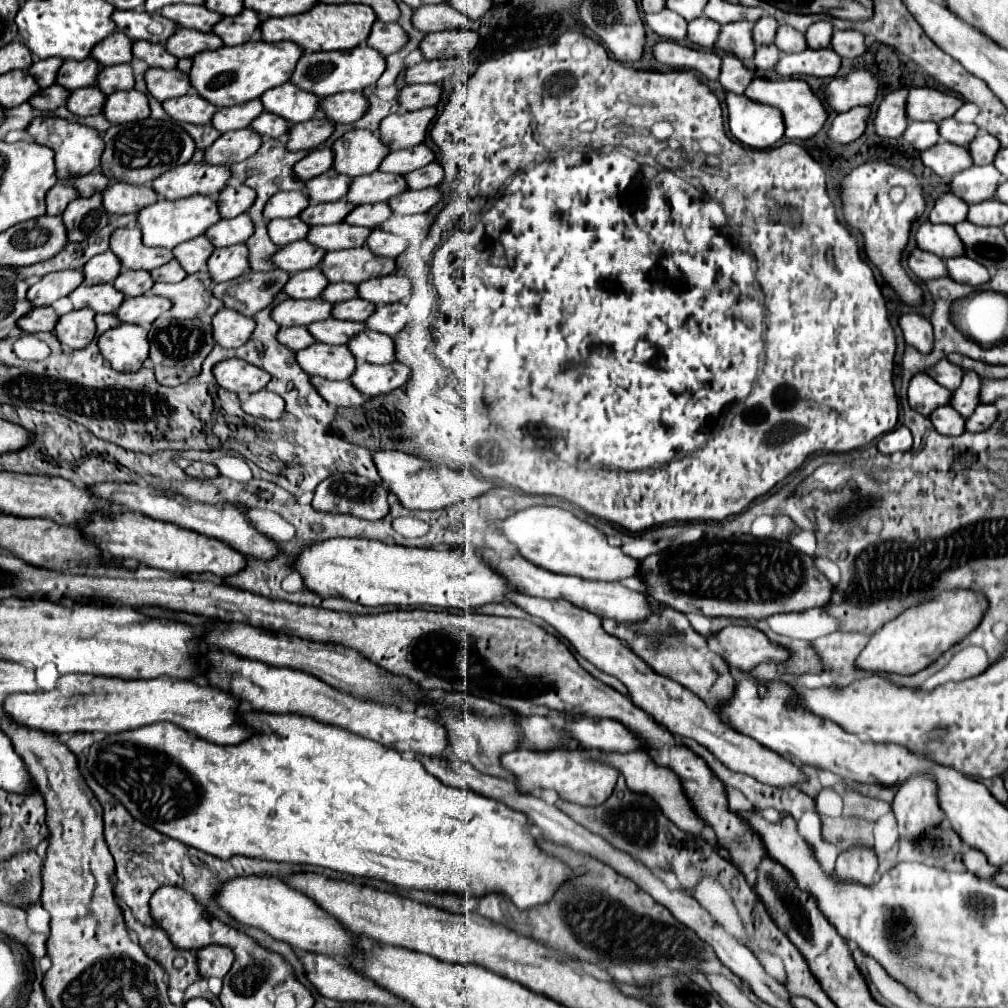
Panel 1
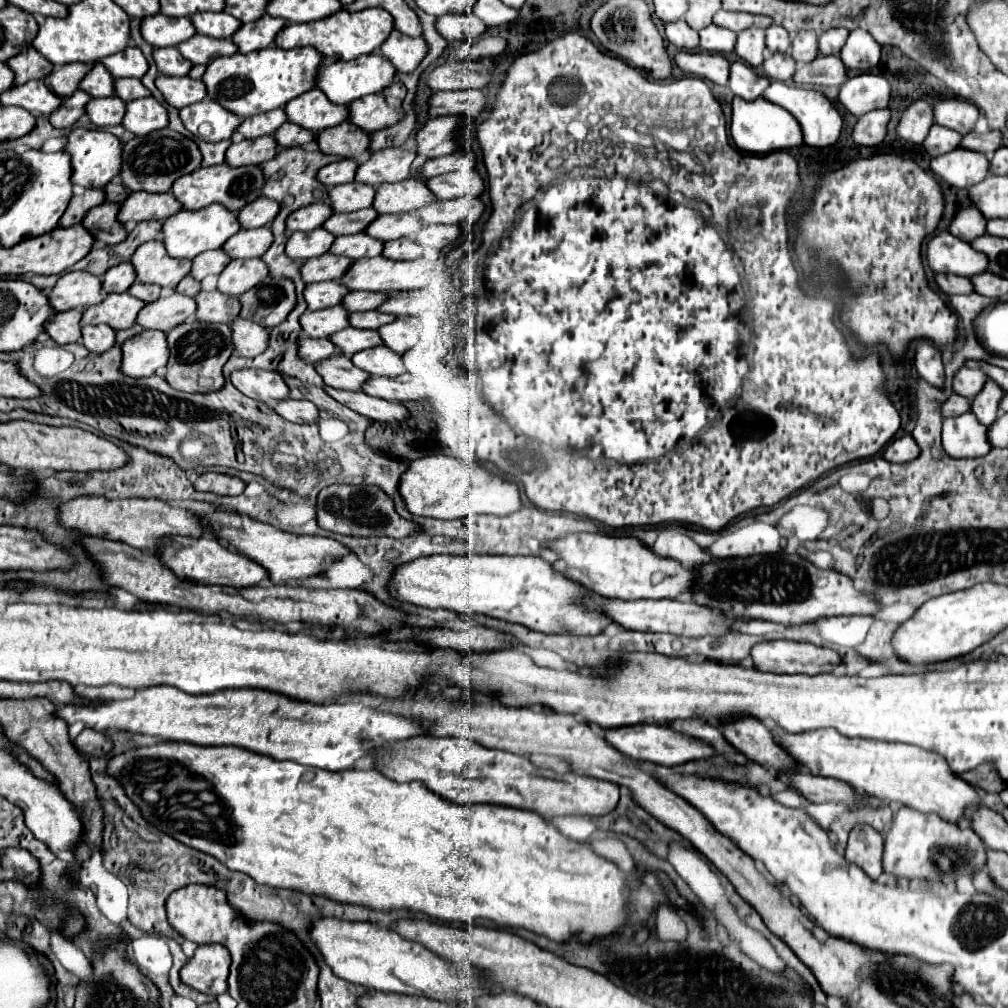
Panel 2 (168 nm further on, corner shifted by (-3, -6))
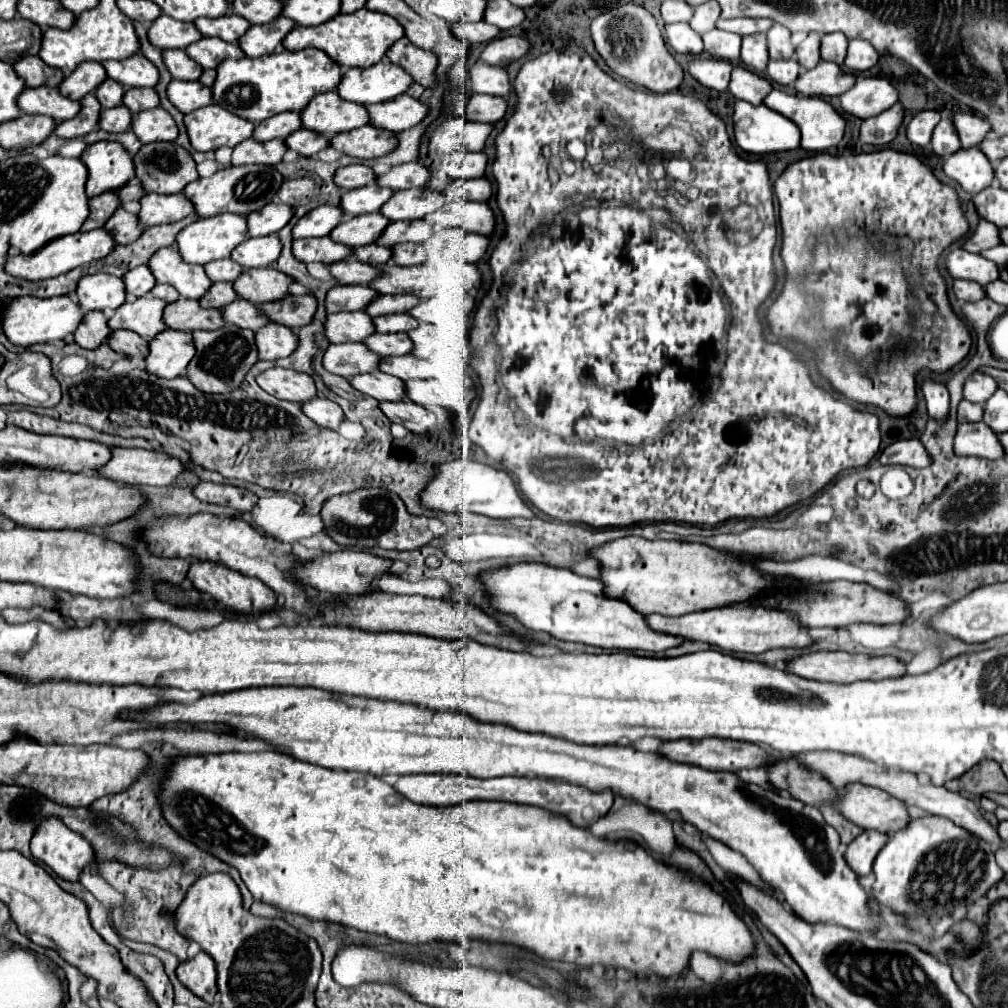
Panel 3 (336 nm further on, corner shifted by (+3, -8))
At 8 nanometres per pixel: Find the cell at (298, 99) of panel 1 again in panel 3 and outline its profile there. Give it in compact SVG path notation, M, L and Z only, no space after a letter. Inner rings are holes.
M326 92L316 96L302 112L302 126L314 132L322 132L324 136L336 136L340 132L356 130L370 124L370 116L366 106L346 102L338 96L338 92Z

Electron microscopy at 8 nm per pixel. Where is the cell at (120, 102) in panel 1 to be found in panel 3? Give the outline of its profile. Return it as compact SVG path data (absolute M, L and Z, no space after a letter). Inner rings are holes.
M152 108L134 116L132 132L144 142L174 142L178 138L178 126L164 108Z

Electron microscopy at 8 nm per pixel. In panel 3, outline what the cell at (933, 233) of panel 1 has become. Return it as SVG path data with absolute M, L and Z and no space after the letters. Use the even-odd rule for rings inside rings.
M952 250L946 258L946 268L954 278L974 280L978 284L990 284L1000 278L998 266L980 254L970 254L966 250Z

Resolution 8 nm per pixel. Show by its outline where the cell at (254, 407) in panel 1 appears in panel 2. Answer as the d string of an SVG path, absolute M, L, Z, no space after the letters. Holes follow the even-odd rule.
M286 398L286 400L280 400L272 406L272 410L288 420L288 422L296 422L296 424L310 424L310 422L318 422L318 408L308 402L308 400L292 400L292 398Z

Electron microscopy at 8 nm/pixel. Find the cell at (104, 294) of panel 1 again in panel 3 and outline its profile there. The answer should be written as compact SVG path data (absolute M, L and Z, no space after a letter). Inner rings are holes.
M144 296L136 302L126 302L124 308L118 308L116 314L110 318L110 324L114 324L116 330L134 330L144 340L152 340L156 334L168 330L166 322L162 320L166 306L168 302L160 298Z

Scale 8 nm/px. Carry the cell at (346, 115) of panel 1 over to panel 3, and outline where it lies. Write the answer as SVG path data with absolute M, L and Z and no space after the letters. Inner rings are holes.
M402 94L386 104L370 104L366 108L370 112L370 122L376 128L386 128L396 134L420 124L430 112L430 108L422 100L408 94Z

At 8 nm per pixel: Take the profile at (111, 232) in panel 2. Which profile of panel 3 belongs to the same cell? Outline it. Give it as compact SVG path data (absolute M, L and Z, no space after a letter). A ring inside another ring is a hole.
M118 208L118 212L106 222L106 228L118 244L130 244L134 240L138 240L144 232L144 228L140 228L140 222L138 222L138 216L136 214L130 214L126 212L124 208Z

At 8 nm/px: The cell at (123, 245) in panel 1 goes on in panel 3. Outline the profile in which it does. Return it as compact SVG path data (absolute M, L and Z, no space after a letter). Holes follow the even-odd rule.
M178 248L158 250L148 266L154 276L158 276L160 284L172 284L174 288L178 288L182 298L200 300L214 284L214 280L208 278L204 266L184 262Z

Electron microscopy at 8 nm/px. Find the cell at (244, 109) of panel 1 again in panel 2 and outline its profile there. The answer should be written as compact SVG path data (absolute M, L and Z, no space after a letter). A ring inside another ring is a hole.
M278 108L264 114L256 114L252 118L244 118L242 124L236 128L236 134L242 138L260 138L272 134L284 122L286 122L286 114L282 108Z

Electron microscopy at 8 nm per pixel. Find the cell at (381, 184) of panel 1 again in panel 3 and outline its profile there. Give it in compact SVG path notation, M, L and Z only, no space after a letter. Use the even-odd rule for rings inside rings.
M410 188L406 192L396 192L390 202L384 204L382 214L392 222L396 220L420 220L426 214L440 210L446 204L444 194L430 188Z

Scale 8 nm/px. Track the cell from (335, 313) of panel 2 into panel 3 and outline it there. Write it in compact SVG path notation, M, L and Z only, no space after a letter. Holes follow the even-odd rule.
M366 312L330 314L326 322L326 336L330 342L362 342L376 334L374 318Z

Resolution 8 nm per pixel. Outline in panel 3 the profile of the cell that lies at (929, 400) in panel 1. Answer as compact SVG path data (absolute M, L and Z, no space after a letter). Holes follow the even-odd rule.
M962 400L958 406L958 422L980 422L984 416L984 406Z

